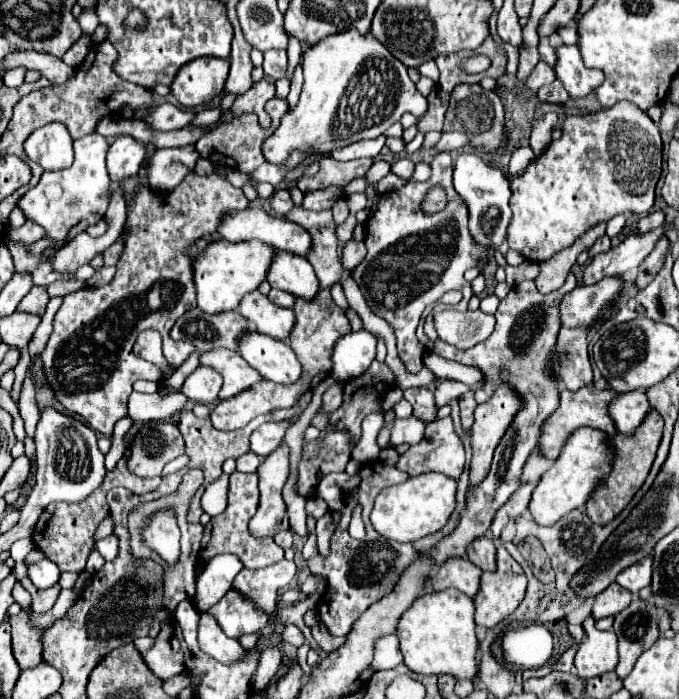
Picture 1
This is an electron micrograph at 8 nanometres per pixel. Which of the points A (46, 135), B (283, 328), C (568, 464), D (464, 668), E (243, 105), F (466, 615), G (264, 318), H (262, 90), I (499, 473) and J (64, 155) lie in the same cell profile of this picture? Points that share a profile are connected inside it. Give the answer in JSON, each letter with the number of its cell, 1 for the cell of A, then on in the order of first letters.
{"A":1,"B":2,"C":3,"D":4,"E":5,"F":4,"G":2,"H":5,"I":6,"J":1}

